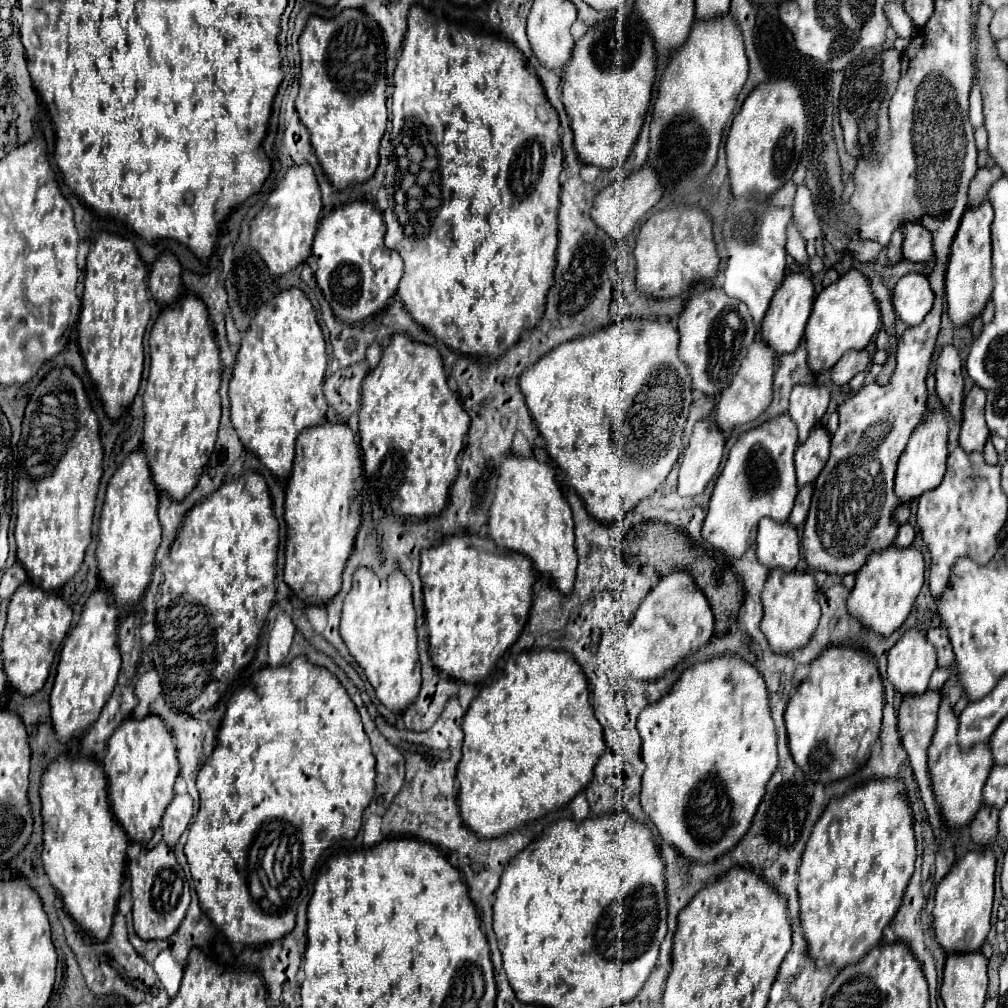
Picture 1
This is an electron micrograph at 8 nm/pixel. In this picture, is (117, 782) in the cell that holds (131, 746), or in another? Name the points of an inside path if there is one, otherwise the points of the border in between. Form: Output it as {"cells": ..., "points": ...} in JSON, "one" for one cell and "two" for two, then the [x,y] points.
{"cells":"one","points":[[135,758],[130,778]]}

